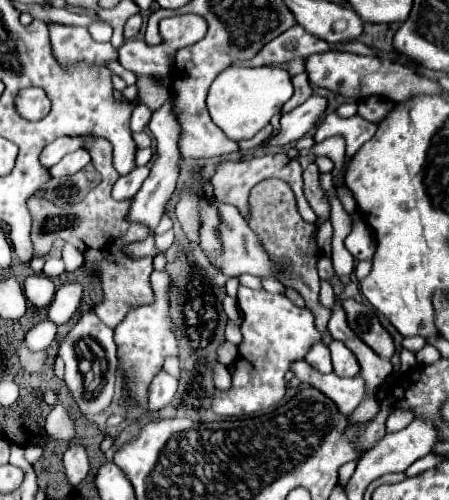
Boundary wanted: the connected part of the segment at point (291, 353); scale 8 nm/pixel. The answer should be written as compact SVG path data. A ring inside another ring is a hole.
M239 286L239 308L243 312L241 334L243 340L237 346L237 360L231 370L231 388L213 392L213 412L219 416L247 417L275 406L285 396L285 372L293 360L301 360L305 352L321 340L321 332L315 326L315 316L309 308L295 306L283 294L269 294L265 290L251 290Z

